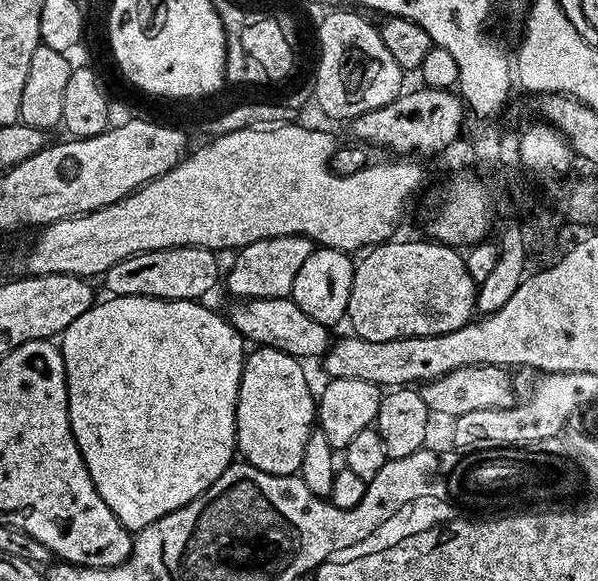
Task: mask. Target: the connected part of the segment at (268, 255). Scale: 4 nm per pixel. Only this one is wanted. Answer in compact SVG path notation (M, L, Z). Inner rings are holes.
M277 236L264 238L260 242L252 242L248 246L237 249L234 265L230 273L225 273L224 288L231 292L231 297L240 300L256 298L287 298L292 290L292 282L296 282L296 270L304 266L308 254L314 252L316 245L307 236Z

